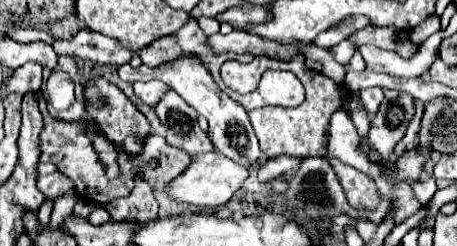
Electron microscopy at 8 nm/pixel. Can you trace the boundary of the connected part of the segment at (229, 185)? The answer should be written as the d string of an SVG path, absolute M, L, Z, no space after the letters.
M209 152L209 154L201 154L195 156L191 160L191 164L187 166L187 170L183 174L179 174L177 178L171 180L169 184L169 198L177 200L177 202L185 202L185 204L195 204L195 206L209 206L209 208L219 208L223 204L229 202L231 194L235 194L241 188L241 182L257 172L259 166L253 168L241 168L239 164L233 164L233 160L221 156L219 152Z

